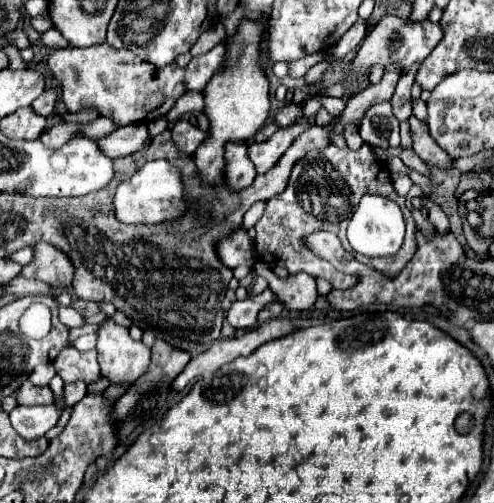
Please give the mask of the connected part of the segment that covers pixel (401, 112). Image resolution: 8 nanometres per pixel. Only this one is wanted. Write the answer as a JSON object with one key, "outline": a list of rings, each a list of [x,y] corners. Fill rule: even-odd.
{"outline":[[[412,68],[412,72],[408,72],[408,76],[402,76],[398,86],[396,86],[396,92],[392,96],[392,110],[394,110],[394,116],[404,122],[412,116],[412,96],[410,96],[410,88],[414,84],[414,78],[416,78],[416,70],[418,68]]]}

